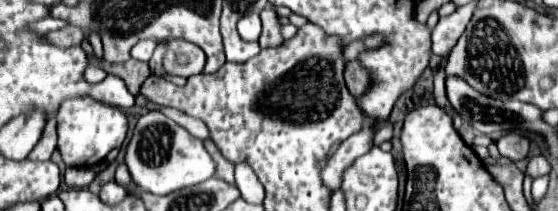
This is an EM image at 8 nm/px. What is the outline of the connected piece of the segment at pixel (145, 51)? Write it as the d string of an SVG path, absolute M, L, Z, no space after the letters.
M153 39L139 41L139 43L131 49L131 57L143 62L149 62L153 51L155 51L155 47L157 47L157 41L153 41Z

